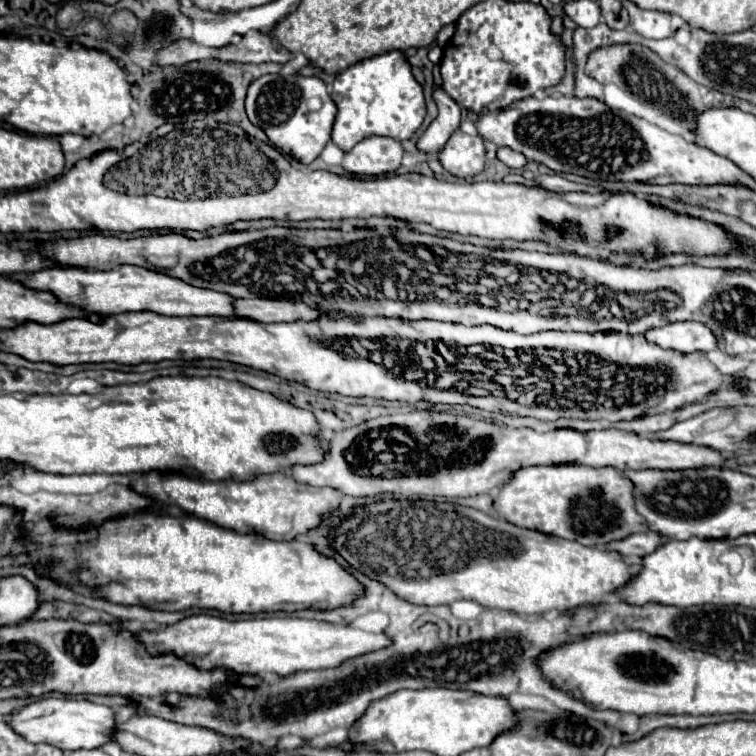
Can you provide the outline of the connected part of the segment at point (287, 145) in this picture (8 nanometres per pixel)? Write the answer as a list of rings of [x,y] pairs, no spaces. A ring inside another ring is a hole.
[[[261,76],[249,86],[245,108],[249,120],[267,134],[269,142],[301,164],[311,164],[321,154],[325,144],[331,140],[331,126],[337,114],[337,108],[327,94],[323,80],[317,76]],[[313,98],[321,100],[319,110],[309,106],[309,100]]]

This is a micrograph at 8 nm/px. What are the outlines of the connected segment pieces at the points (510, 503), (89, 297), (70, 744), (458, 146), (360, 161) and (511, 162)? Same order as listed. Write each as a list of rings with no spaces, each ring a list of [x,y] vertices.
[[[555,464],[555,466],[529,466],[513,474],[513,478],[501,488],[495,502],[495,510],[507,522],[523,526],[529,530],[539,530],[543,534],[553,534],[565,540],[579,542],[583,546],[605,546],[615,540],[625,540],[625,536],[637,532],[649,532],[645,518],[637,512],[633,504],[633,482],[617,468],[591,468],[583,464]]]
[[[119,266],[117,270],[99,272],[99,270],[81,270],[81,268],[47,268],[45,272],[13,272],[7,274],[11,280],[25,284],[25,288],[37,288],[39,292],[53,292],[57,300],[63,304],[73,304],[93,314],[119,314],[119,312],[137,312],[137,310],[151,310],[163,316],[233,316],[233,298],[229,294],[221,294],[215,290],[203,290],[189,286],[177,278],[141,268],[141,266]]]
[[[43,698],[43,700],[37,700],[29,706],[25,706],[21,712],[13,714],[11,716],[11,726],[17,734],[25,736],[29,742],[45,742],[45,744],[53,744],[61,750],[79,750],[79,748],[101,748],[105,746],[107,742],[113,742],[109,740],[109,736],[113,736],[113,728],[117,728],[117,718],[113,714],[113,710],[109,706],[103,706],[103,704],[95,704],[95,702],[89,702],[89,700],[59,700],[59,698]]]
[[[455,130],[445,148],[441,148],[439,162],[447,172],[459,178],[479,174],[485,164],[483,138]]]
[[[367,136],[343,158],[343,168],[357,176],[381,176],[395,172],[403,158],[401,142],[383,136]]]
[[[499,148],[499,150],[497,150],[497,158],[499,158],[503,164],[507,164],[509,168],[513,168],[513,170],[523,168],[523,166],[527,164],[527,158],[525,158],[523,154],[511,150],[511,148]]]

